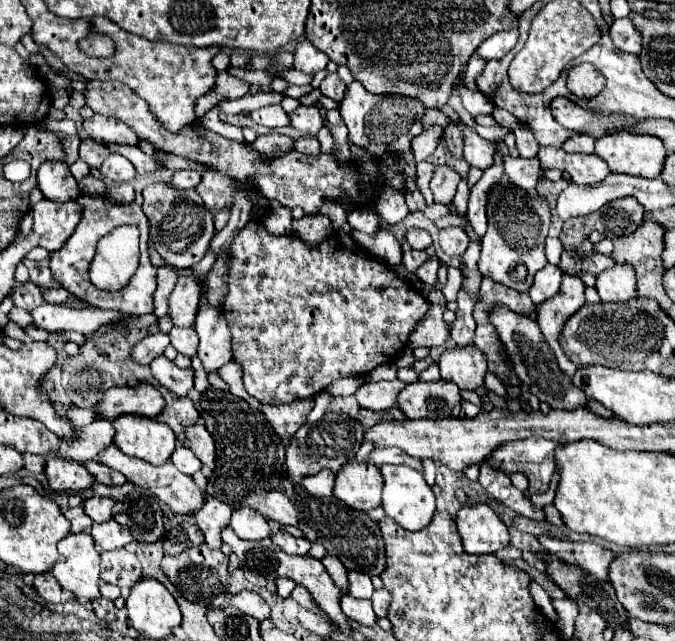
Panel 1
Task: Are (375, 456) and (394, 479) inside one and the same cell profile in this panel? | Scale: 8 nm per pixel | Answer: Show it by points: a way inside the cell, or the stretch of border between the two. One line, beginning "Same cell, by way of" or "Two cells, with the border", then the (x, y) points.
Two cells, with the border (379, 467), (383, 464), (405, 465), (410, 466), (412, 469), (418, 470), (419, 472), (422, 472)

